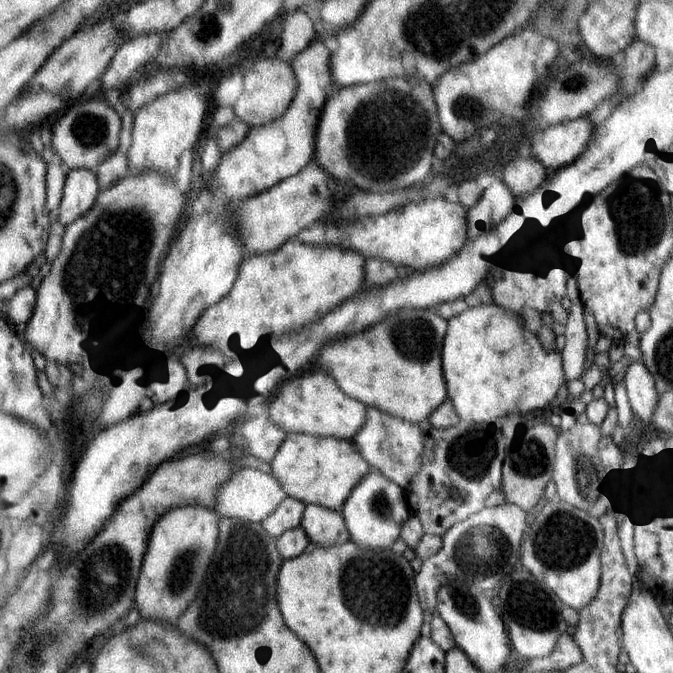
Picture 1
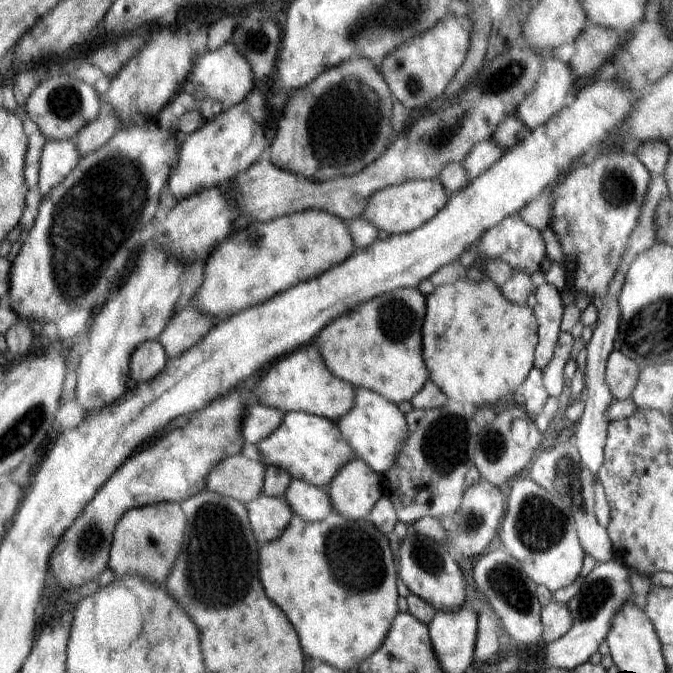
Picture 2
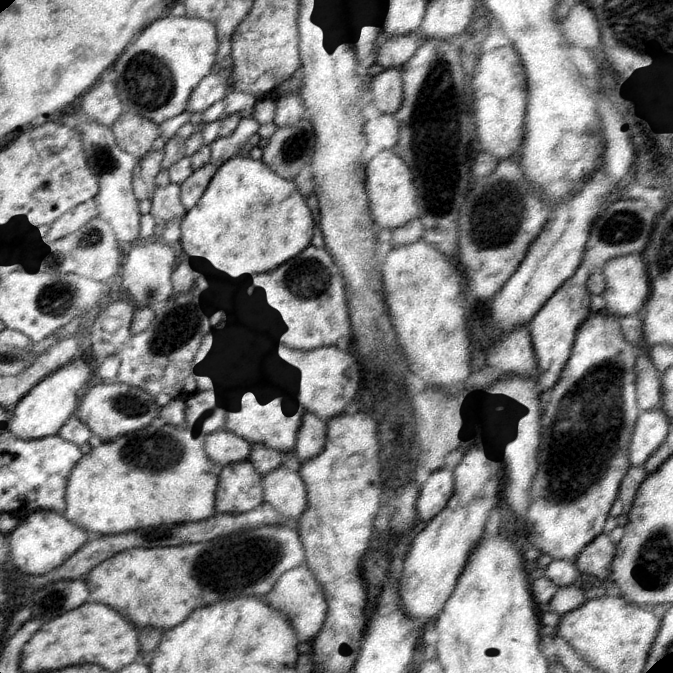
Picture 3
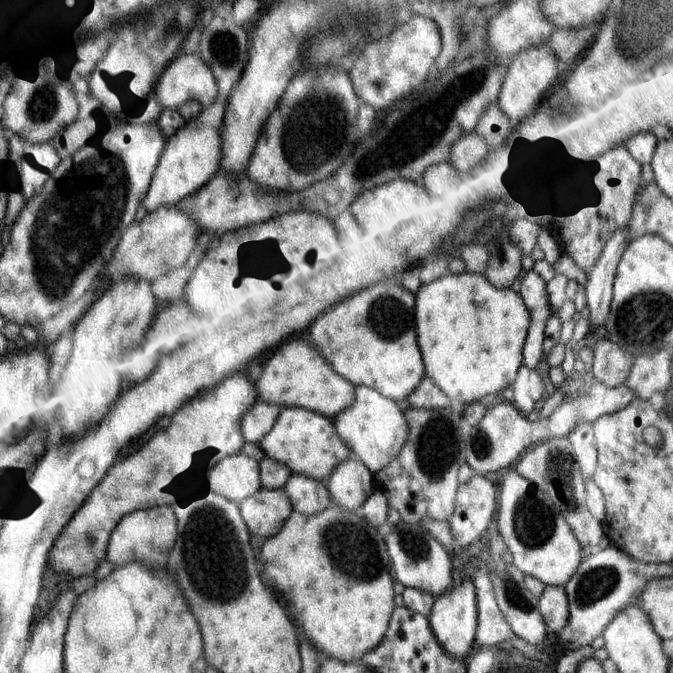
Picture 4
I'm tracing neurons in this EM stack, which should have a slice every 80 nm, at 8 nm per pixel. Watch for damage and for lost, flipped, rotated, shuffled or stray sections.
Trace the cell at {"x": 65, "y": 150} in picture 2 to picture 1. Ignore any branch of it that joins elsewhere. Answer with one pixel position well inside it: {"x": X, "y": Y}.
{"x": 81, "y": 189}

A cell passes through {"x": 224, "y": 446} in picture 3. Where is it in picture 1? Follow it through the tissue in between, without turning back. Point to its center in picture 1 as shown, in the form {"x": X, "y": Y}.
{"x": 326, "y": 527}

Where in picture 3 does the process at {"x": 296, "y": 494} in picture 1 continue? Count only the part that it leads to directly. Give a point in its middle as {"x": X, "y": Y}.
{"x": 260, "y": 413}

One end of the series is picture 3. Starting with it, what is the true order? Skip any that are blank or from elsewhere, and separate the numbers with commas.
3, 4, 2, 1

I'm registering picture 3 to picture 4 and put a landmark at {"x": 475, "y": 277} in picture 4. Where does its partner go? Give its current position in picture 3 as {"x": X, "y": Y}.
{"x": 285, "y": 185}

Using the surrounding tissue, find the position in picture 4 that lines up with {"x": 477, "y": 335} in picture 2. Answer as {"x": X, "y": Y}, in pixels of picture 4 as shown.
{"x": 467, "y": 330}

